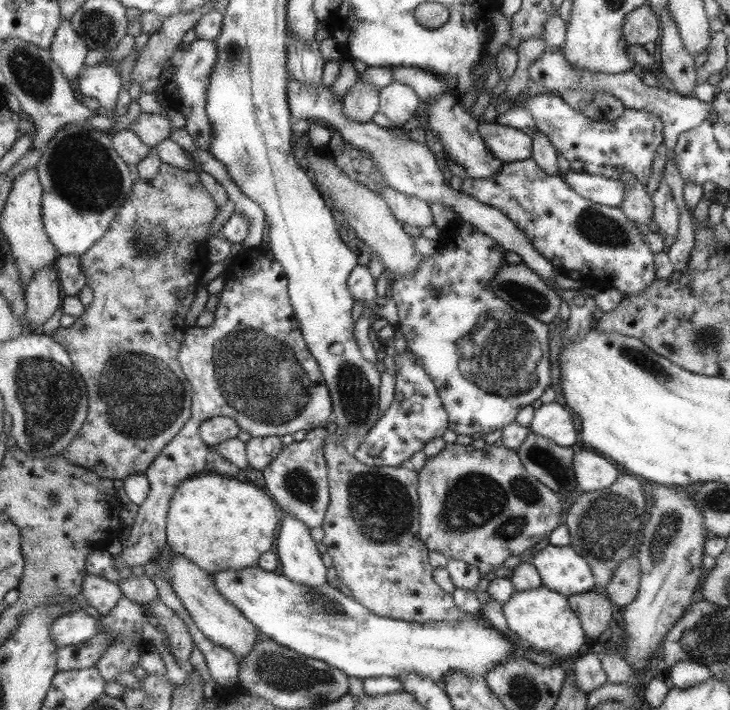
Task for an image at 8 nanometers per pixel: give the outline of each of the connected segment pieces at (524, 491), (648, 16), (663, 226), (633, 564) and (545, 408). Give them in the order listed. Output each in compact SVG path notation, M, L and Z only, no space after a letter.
M445 443L441 452L438 452L437 456L431 456L425 460L425 464L422 469L417 472L419 476L419 482L416 486L416 491L419 493L420 509L419 509L419 538L424 545L427 546L427 550L430 552L439 552L445 559L449 560L461 560L469 566L475 566L481 576L487 576L488 572L500 572L501 564L506 558L510 556L519 556L525 550L531 549L533 545L537 545L541 540L547 539L553 530L560 527L561 518L561 504L563 501L556 496L556 493L543 484L539 484L537 480L529 478L525 474L525 470L521 467L518 453L511 449L505 448L504 445L493 446L488 444L477 445L461 445L457 443Z
M648 5L628 12L621 21L621 37L630 46L642 48L644 44L658 43L660 22Z
M659 182L657 191L654 192L650 199L652 200L652 228L661 229L662 235L673 235L677 232L678 208L670 191L670 186Z
M635 556L629 557L615 568L612 579L601 591L614 605L624 607L637 596L639 584L639 563Z
M554 401L544 403L533 411L528 430L554 442L557 446L570 447L577 440L577 430L570 410Z

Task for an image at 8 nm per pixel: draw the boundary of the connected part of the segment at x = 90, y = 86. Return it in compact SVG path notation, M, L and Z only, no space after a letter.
M108 62L85 68L84 64L74 83L82 96L93 98L99 103L98 112L117 123L120 120L115 112L115 102L119 94L120 80Z

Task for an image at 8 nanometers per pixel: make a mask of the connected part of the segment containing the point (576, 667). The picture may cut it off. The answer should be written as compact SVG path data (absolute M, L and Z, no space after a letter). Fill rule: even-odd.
M591 652L585 656L579 656L573 662L572 679L576 688L587 694L598 689L606 681L606 674L597 659L597 654Z

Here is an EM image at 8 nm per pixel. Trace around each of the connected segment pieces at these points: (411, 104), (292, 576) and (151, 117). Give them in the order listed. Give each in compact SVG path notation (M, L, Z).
M396 81L380 88L378 93L379 111L397 127L402 127L417 112L421 102L411 87Z
M282 513L280 535L277 536L277 559L281 564L281 575L293 583L305 587L325 585L325 566L307 527L292 514Z
M141 113L135 120L131 121L128 129L149 147L159 144L169 135L169 121L164 113Z

